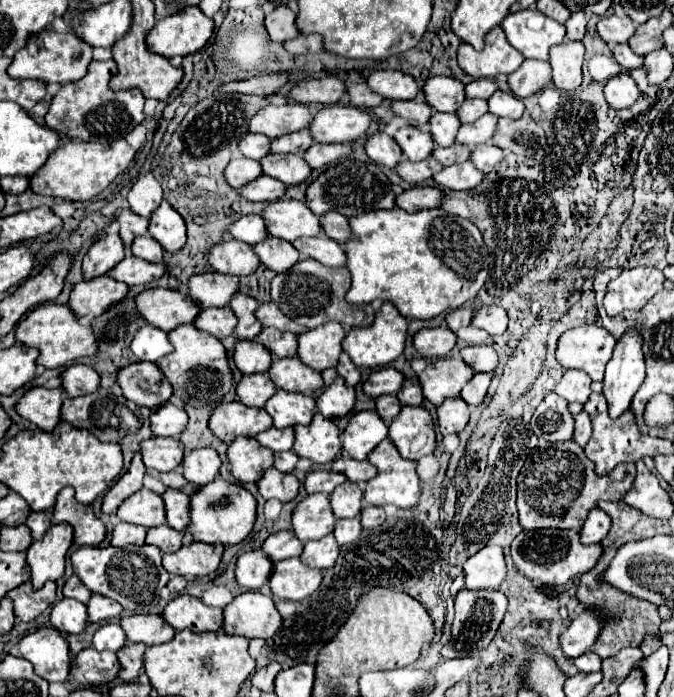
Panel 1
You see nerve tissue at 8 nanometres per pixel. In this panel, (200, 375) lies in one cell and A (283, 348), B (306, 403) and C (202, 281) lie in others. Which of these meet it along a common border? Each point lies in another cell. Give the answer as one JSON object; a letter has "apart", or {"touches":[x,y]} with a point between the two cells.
{"A":"apart","B":"apart","C":"apart"}

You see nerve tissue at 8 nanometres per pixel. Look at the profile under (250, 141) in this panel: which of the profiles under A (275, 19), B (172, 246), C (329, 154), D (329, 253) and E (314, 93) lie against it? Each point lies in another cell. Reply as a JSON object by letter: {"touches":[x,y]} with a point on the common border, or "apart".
{"A":"apart","B":"apart","C":"apart","D":"apart","E":"apart"}

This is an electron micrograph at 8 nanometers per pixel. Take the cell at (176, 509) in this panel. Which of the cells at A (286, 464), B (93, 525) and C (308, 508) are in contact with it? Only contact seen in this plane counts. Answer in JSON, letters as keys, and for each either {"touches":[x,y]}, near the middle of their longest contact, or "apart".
{"A":"apart","B":"apart","C":"apart"}

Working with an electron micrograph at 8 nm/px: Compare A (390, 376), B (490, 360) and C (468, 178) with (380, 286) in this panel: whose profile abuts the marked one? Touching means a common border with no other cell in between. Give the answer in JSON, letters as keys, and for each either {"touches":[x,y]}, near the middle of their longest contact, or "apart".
{"A":"apart","B":"apart","C":"apart"}

